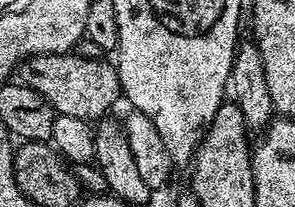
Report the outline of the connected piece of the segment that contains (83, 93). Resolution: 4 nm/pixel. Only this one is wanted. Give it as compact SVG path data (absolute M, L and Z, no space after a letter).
M75 51L31 56L18 69L18 76L29 88L36 88L58 114L82 118L89 122L107 117L108 112L121 99L120 79L115 67L107 59L91 60L77 56Z

